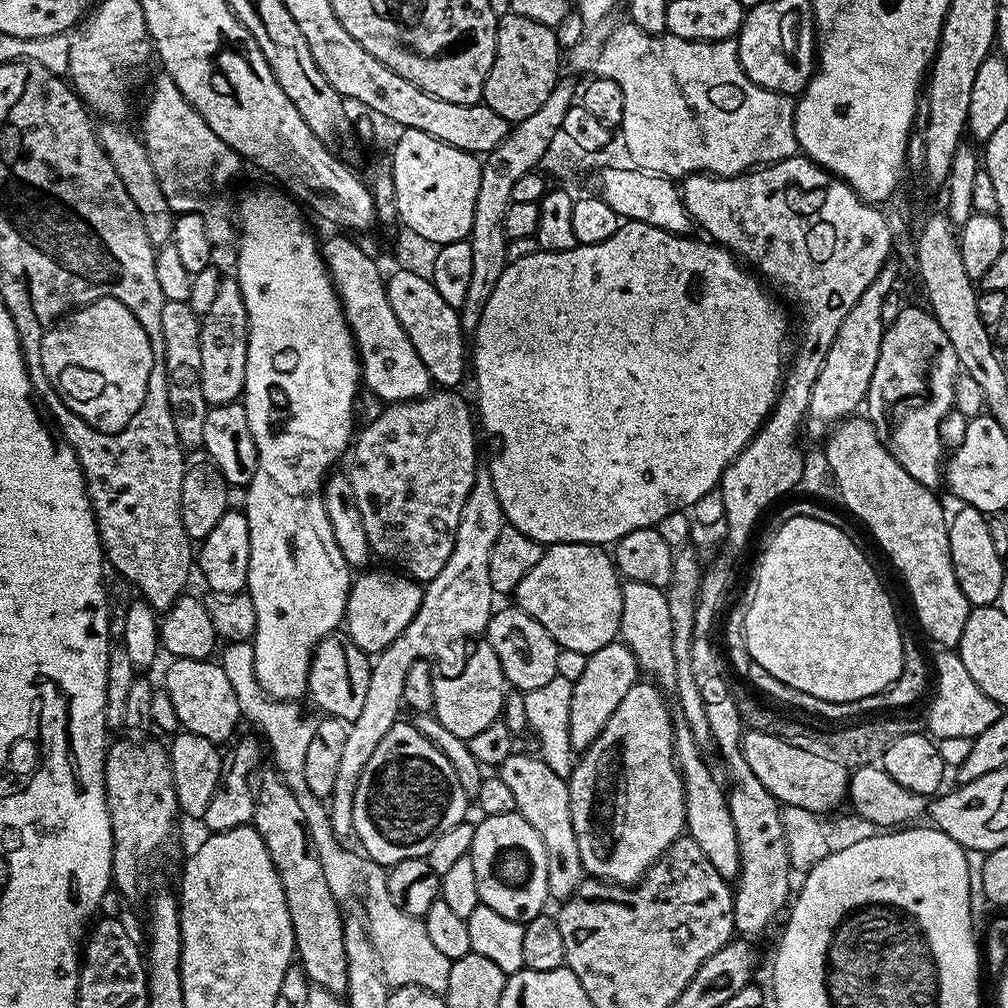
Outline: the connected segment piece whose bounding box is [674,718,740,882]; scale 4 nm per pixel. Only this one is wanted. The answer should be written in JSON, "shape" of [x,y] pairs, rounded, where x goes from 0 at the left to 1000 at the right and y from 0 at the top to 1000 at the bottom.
{"shape":[[[675,712],[669,718],[669,744],[671,745],[671,760],[675,771],[679,774],[679,795],[681,796],[682,828],[696,839],[700,851],[708,858],[708,863],[716,867],[723,875],[729,874],[734,868],[734,848],[732,847],[732,827],[728,824],[728,812],[724,812],[722,792],[719,783],[714,783],[712,775],[706,771],[702,758],[698,755],[695,739],[688,736],[688,728],[685,728],[685,720]]]}

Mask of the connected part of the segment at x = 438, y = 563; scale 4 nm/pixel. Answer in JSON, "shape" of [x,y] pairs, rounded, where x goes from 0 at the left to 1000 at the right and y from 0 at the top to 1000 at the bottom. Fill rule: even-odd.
{"shape":[[[433,387],[425,390],[424,393],[415,397],[397,398],[393,401],[385,401],[363,425],[355,429],[351,437],[351,443],[348,445],[349,465],[344,465],[343,470],[347,474],[347,482],[351,482],[351,494],[355,497],[355,506],[359,510],[359,522],[363,522],[363,534],[367,538],[370,549],[374,553],[386,556],[398,568],[404,569],[414,577],[424,577],[442,562],[442,554],[450,546],[450,534],[454,526],[454,518],[458,514],[458,502],[462,502],[462,490],[466,490],[466,482],[472,477],[472,419],[470,411],[466,409],[463,399],[450,387]]]}

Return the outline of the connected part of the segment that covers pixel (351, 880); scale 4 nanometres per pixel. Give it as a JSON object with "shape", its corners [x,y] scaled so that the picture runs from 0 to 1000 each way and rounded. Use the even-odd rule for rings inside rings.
{"shape":[[[249,636],[225,638],[219,644],[218,658],[224,666],[224,673],[235,689],[236,702],[239,711],[252,718],[260,720],[263,732],[268,736],[268,744],[272,754],[271,761],[282,771],[285,782],[295,793],[296,801],[303,809],[305,825],[312,835],[312,841],[316,846],[319,855],[319,867],[323,867],[323,875],[327,875],[327,883],[331,883],[331,891],[344,894],[344,889],[361,884],[359,902],[364,913],[365,927],[370,935],[371,942],[377,951],[379,967],[386,979],[390,981],[399,978],[415,978],[422,984],[439,986],[446,974],[446,958],[448,953],[438,946],[427,935],[427,927],[423,927],[423,919],[416,909],[408,909],[395,899],[385,886],[385,867],[378,858],[372,857],[356,844],[349,844],[345,839],[336,839],[327,812],[324,797],[313,788],[309,787],[304,777],[304,747],[308,744],[309,733],[316,718],[316,713],[311,711],[297,695],[274,694],[255,675],[252,665],[252,645]]]}

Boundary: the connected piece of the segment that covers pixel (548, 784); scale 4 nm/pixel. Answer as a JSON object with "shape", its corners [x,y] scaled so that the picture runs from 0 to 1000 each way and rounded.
{"shape":[[[516,744],[509,745],[494,760],[494,769],[502,781],[510,787],[512,805],[530,823],[534,823],[534,831],[538,831],[538,839],[542,839],[542,875],[544,888],[549,894],[559,895],[567,892],[580,876],[581,866],[577,859],[577,847],[573,847],[573,830],[569,828],[569,812],[565,808],[565,788],[563,774],[554,772],[546,760],[537,754],[535,749],[523,750]]]}

